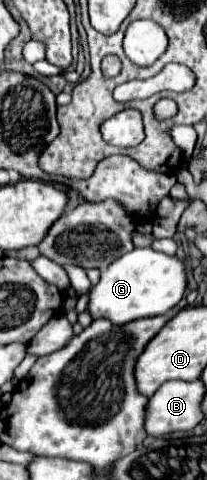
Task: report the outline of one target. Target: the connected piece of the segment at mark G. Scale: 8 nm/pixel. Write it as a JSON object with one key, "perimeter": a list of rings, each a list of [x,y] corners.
{"perimeter":[[[134,248],[120,256],[104,272],[96,286],[92,286],[88,310],[92,318],[108,318],[114,324],[126,324],[138,318],[160,316],[172,310],[188,288],[186,264],[178,256],[166,256],[152,248]]]}

